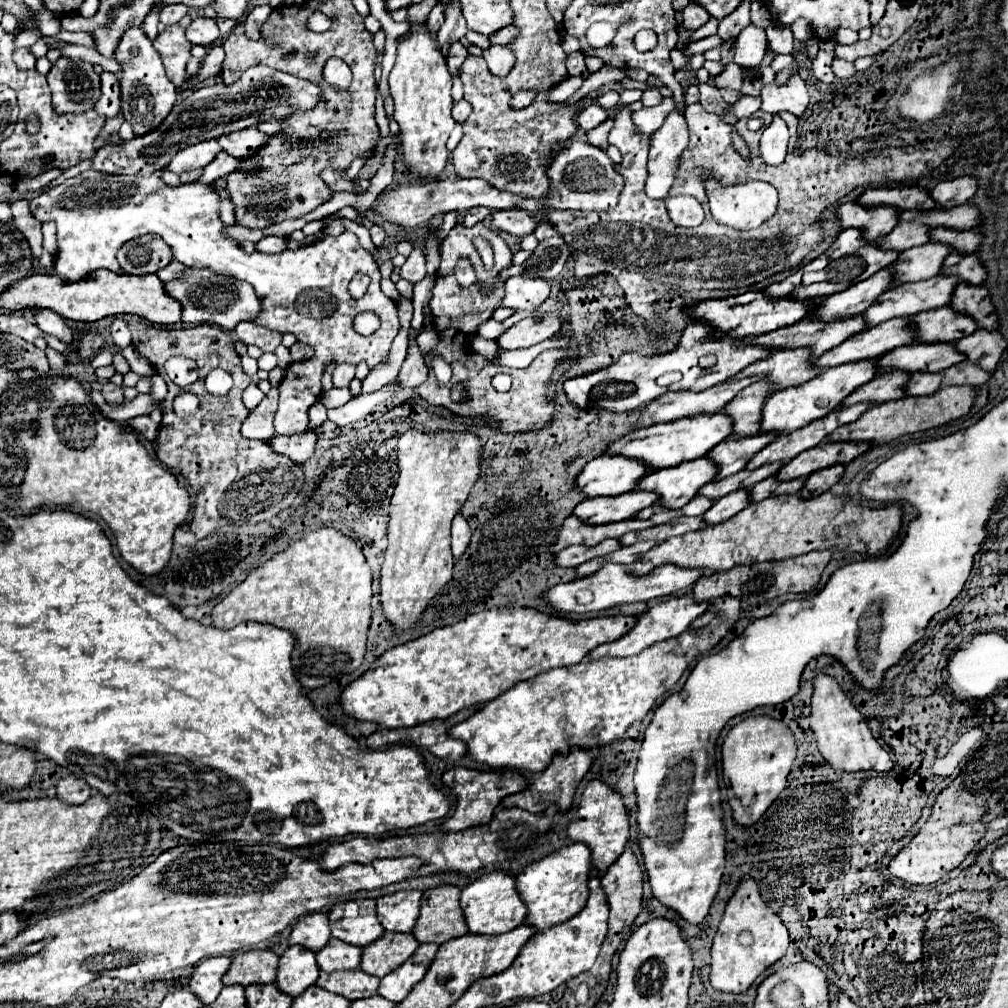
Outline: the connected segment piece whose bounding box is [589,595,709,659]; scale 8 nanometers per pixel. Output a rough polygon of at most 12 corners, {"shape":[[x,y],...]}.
{"shape":[[691,595],[663,601],[589,653],[629,657],[687,631],[707,611]]}

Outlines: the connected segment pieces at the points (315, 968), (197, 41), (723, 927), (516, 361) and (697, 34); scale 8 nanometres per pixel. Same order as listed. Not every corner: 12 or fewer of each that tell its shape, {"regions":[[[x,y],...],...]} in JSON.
{"regions":[[[289,947],[275,985],[297,997],[319,977],[315,953]],[[195,17],[187,27],[193,45],[219,39],[217,21]],[[743,877],[711,947],[711,987],[745,993],[789,931]],[[545,341],[529,349],[501,351],[493,365],[525,369],[547,349]],[[711,17],[707,25],[691,33],[691,39],[715,35],[719,21]]]}

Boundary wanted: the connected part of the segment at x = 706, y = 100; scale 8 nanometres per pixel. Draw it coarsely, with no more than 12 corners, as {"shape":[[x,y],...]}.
{"shape":[[696,82],[700,104],[734,126],[738,118],[727,114],[719,89]]}

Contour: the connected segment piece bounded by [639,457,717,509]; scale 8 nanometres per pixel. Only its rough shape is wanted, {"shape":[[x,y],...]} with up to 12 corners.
{"shape":[[711,459],[657,469],[639,483],[679,509],[717,477]]}

